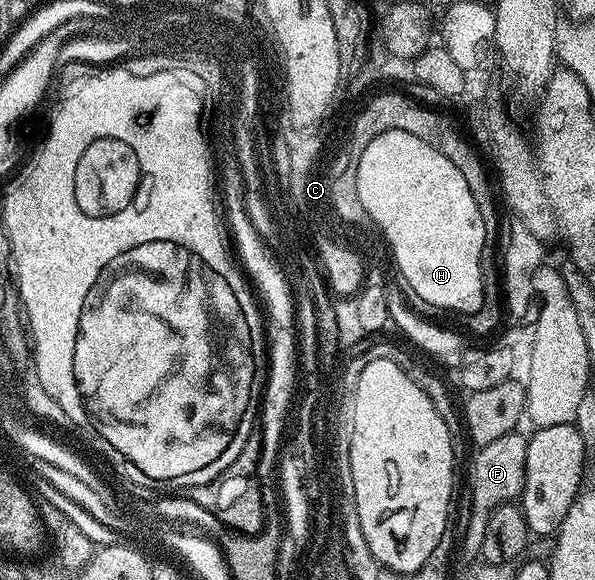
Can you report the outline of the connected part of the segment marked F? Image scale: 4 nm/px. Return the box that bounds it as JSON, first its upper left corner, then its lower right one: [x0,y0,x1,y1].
[465,431,526,555]

